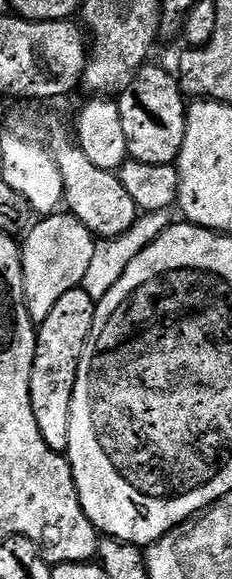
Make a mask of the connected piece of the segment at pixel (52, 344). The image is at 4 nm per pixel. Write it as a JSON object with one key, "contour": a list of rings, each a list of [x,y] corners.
{"contour":[[[84,288],[67,292],[59,304],[51,308],[51,316],[39,323],[37,331],[37,351],[31,368],[31,404],[39,432],[47,440],[47,448],[57,454],[65,454],[71,440],[71,400],[75,392],[75,380],[81,353],[85,351],[85,341],[95,320],[97,302],[87,296]]]}

